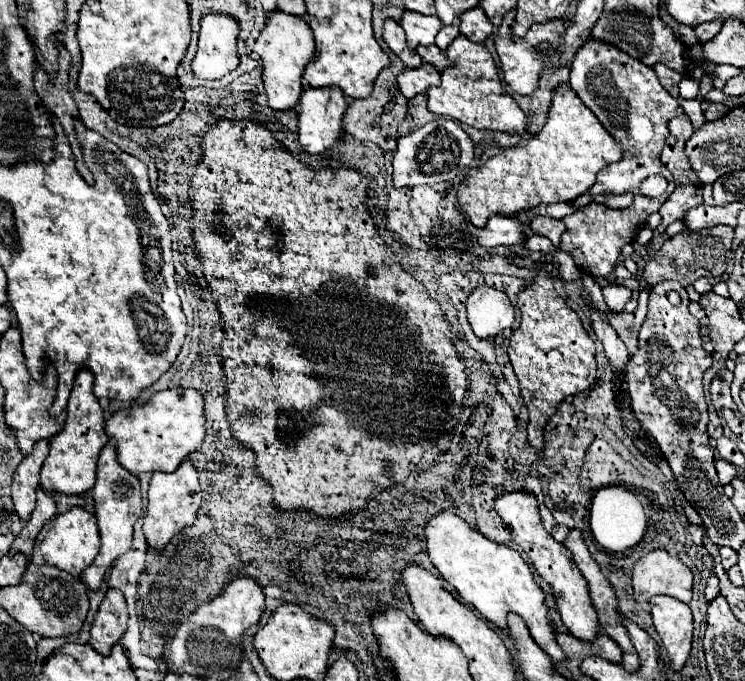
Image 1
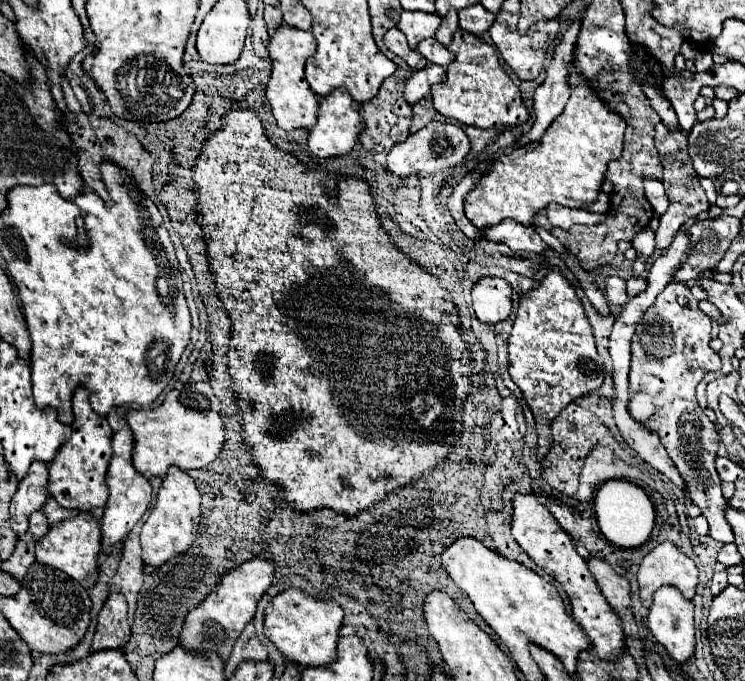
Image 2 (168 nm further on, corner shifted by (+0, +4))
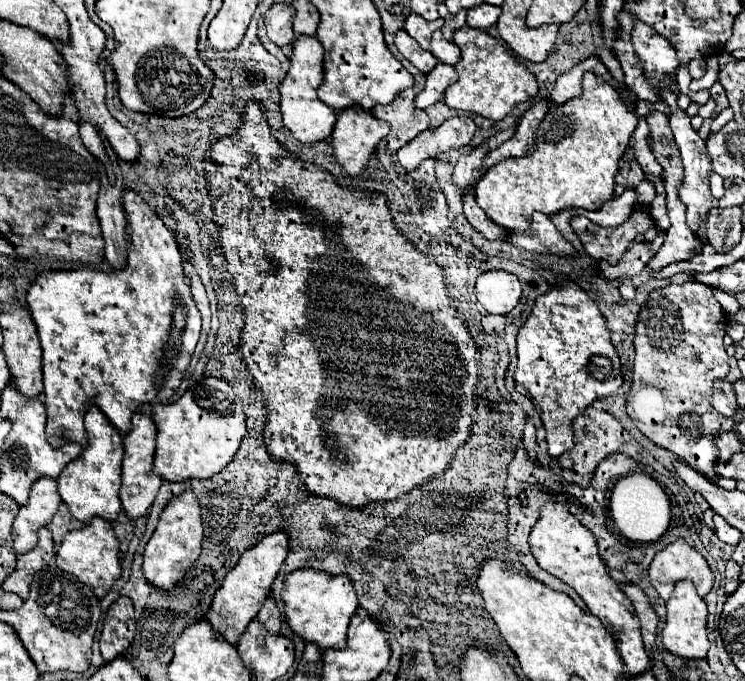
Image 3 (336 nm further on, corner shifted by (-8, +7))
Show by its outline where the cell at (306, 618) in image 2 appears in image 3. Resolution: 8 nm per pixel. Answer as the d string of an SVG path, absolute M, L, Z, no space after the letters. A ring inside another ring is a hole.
M297 569L297 571L293 571L285 577L283 591L281 591L281 601L283 601L283 607L285 607L287 625L291 627L291 631L295 635L305 639L307 643L315 643L323 651L325 649L345 649L347 625L349 625L353 613L359 607L353 585L351 585L351 579L347 575L329 575L329 573L315 571L315 569Z

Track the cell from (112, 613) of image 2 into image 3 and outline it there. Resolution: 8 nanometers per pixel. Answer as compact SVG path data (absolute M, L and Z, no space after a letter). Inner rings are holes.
M119 597L107 613L101 631L101 655L107 661L121 655L135 639L135 617L133 603L129 597Z

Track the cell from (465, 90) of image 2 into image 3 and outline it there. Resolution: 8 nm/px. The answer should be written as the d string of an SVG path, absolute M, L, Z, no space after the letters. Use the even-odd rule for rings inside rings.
M461 27L453 35L453 43L461 49L461 61L455 65L455 71L459 75L457 83L445 89L447 107L501 121L517 103L525 103L537 95L535 77L527 71L525 65L517 63L515 57L509 55L503 43L493 39L489 33L473 27Z

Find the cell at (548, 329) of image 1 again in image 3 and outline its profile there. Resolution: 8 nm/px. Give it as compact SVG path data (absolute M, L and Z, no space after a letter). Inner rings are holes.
M557 285L557 287L551 287L549 292L537 297L531 315L525 319L517 335L517 357L519 361L515 369L515 389L523 393L525 397L531 397L531 401L537 405L541 421L547 431L547 443L549 443L547 453L551 457L559 457L561 453L573 447L571 421L579 413L583 413L585 407L589 407L595 399L613 395L623 385L621 363L611 345L605 319L599 313L597 305L579 287Z

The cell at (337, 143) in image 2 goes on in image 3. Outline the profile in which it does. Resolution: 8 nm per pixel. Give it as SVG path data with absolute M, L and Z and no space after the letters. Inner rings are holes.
M351 105L343 111L339 111L333 133L331 133L331 147L333 147L333 157L337 159L339 165L343 165L343 169L349 175L361 175L361 171L365 169L369 157L373 155L377 143L389 133L389 125L387 121L375 119L369 111L359 109L359 105Z

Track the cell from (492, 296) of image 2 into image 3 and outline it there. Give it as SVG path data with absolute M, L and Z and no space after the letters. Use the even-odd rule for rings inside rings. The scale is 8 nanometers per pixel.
M487 271L477 279L475 295L487 313L507 315L519 303L521 283L507 271Z

